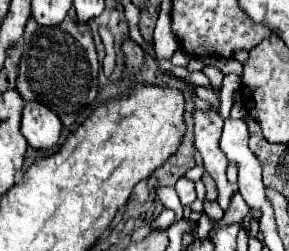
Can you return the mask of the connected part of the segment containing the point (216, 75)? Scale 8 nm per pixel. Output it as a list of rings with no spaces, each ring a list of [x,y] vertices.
[[[204,65],[202,73],[210,79],[210,87],[214,89],[214,93],[216,93],[216,95],[220,95],[220,89],[222,89],[222,79],[224,79],[224,75],[220,73],[220,69],[216,69],[216,67],[212,67],[212,65]]]

